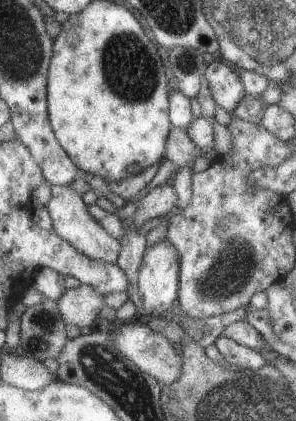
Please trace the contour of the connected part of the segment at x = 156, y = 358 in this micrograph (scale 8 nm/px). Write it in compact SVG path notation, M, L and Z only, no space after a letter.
M141 322L122 323L119 329L114 330L112 334L113 342L119 348L119 352L123 356L127 356L129 361L133 360L141 370L145 370L157 378L162 385L170 386L181 378L185 362L184 354L177 354L173 342L162 336L161 333L153 331L148 324L141 324Z

